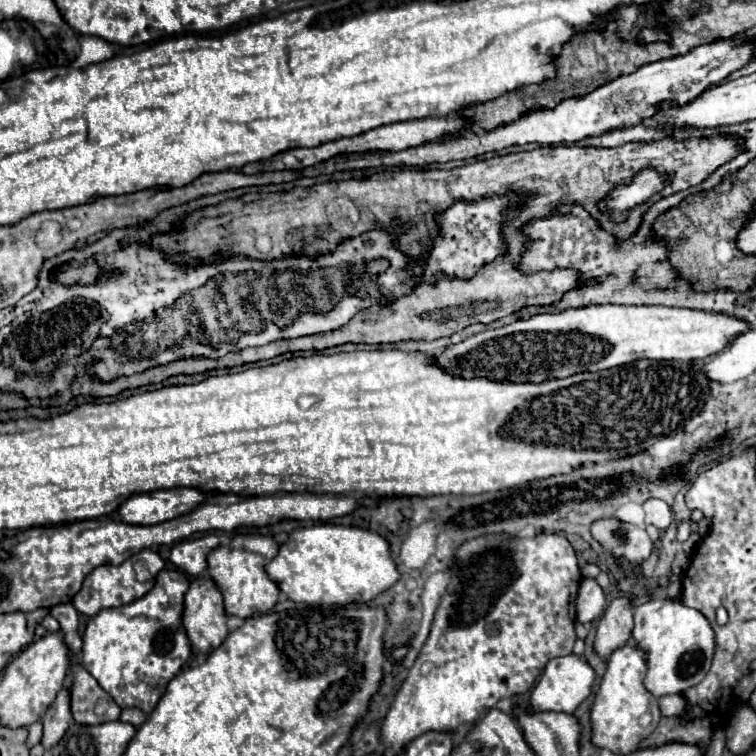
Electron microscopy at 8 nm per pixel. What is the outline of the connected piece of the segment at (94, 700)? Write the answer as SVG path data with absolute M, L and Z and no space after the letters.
M82 663L72 665L70 673L72 673L70 711L76 723L96 725L106 721L116 721L120 717L122 709L98 685L98 681L82 667Z

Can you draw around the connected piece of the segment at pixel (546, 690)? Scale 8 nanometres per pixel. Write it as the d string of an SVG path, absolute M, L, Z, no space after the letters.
M566 655L566 657L556 657L550 659L548 665L544 667L544 673L538 681L538 685L532 691L532 707L536 711L560 711L560 713L572 713L592 691L594 683L594 669L590 663L580 657L580 655Z

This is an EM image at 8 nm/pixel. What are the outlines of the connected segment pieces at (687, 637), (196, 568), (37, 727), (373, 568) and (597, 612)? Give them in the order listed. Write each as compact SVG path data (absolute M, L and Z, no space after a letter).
M650 599L634 609L634 647L646 653L646 679L644 687L654 695L684 693L704 679L714 655L714 631L706 617L680 601Z
M208 533L204 537L198 539L188 539L188 541L180 541L172 547L170 553L170 561L180 567L182 571L186 571L188 575L202 575L208 569L208 553L212 549L216 549L220 545L218 537Z
M36 721L28 727L28 741L26 743L28 743L28 747L34 747L36 743L40 743L40 739L42 739L42 723Z
M318 523L312 527L302 527L292 531L288 540L281 544L280 553L266 565L266 573L280 587L280 591L288 595L288 599L302 601L306 605L370 603L400 579L400 571L392 559L390 545L382 535L360 527L330 525L330 523Z
M582 579L576 599L576 619L580 623L590 623L602 615L604 605L606 597L600 585L594 579Z

